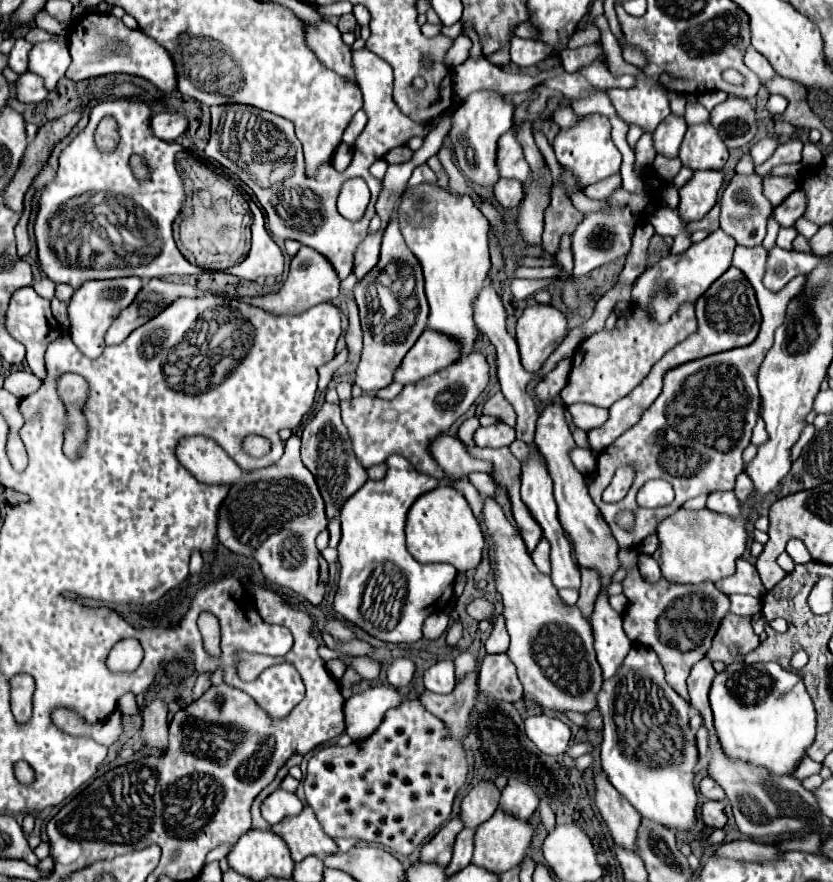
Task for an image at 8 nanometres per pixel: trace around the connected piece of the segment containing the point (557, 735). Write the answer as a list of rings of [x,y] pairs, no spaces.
[[[549,714],[527,716],[525,734],[545,754],[563,754],[571,740],[569,726]]]

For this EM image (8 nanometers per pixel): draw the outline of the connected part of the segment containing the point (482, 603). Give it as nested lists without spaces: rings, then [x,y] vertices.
[[[477,598],[467,606],[467,614],[473,616],[475,620],[489,620],[493,622],[495,618],[495,604],[489,602],[487,598]]]

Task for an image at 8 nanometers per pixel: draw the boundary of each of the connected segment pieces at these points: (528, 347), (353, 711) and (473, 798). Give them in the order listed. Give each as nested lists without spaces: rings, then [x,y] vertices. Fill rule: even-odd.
[[[527,302],[521,318],[517,320],[517,344],[521,364],[527,372],[539,372],[547,358],[567,336],[567,316],[551,304]]]
[[[389,684],[367,688],[365,692],[351,696],[345,702],[343,712],[345,712],[347,734],[353,738],[353,742],[359,742],[371,736],[379,728],[383,714],[389,708],[399,706],[403,698],[405,696]]]
[[[481,780],[477,786],[471,788],[471,792],[463,798],[461,804],[461,816],[465,826],[477,828],[485,820],[493,816],[493,812],[499,808],[501,790],[495,786],[493,780]]]

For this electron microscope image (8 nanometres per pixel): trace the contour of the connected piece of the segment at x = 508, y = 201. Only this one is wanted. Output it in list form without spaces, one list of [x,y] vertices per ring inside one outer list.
[[[501,178],[495,188],[495,198],[503,208],[513,208],[523,200],[523,186],[519,180]]]

